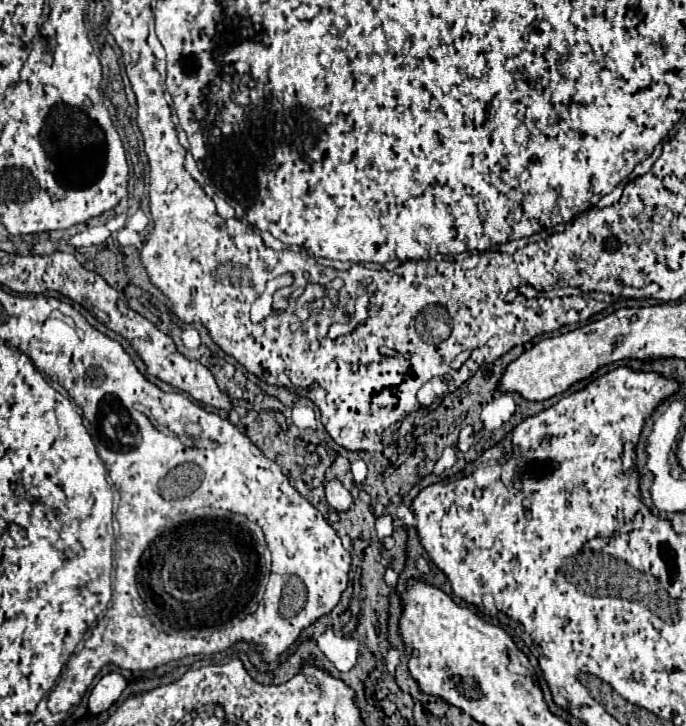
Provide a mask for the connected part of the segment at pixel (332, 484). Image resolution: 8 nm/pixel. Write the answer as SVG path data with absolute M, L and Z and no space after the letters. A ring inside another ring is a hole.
M332 478L324 484L324 494L326 494L328 506L334 508L336 512L348 512L354 506L350 492L342 486L342 482L338 478Z

